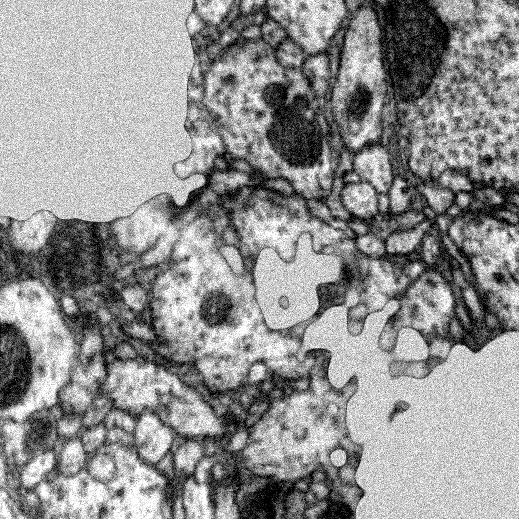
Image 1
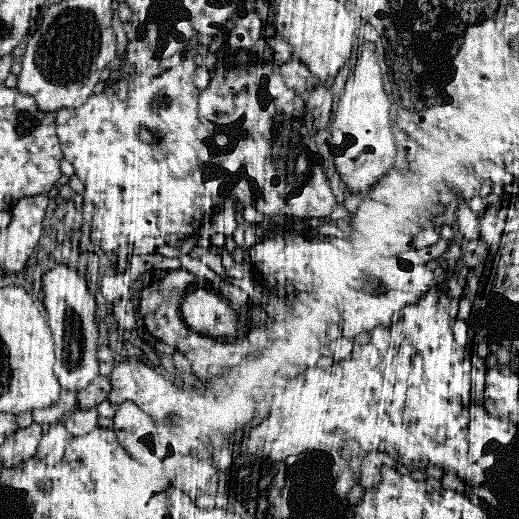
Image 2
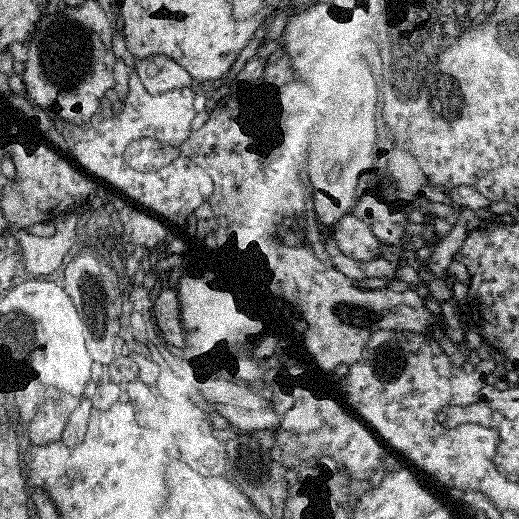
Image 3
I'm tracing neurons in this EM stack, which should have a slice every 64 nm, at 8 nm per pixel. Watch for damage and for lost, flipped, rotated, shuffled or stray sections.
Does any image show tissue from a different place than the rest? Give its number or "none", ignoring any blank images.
none

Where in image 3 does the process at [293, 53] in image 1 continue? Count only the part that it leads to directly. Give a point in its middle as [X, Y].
[295, 98]

